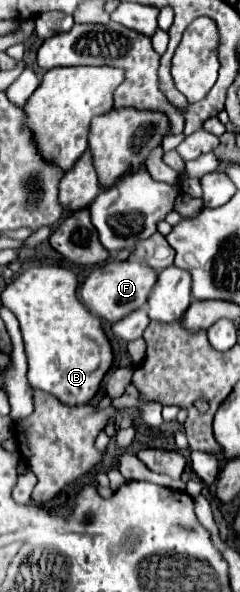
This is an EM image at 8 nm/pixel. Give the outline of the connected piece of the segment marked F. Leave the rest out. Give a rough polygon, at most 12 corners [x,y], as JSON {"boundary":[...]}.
{"boundary":[[110,260],[80,288],[86,308],[116,322],[146,304],[158,272]]}

